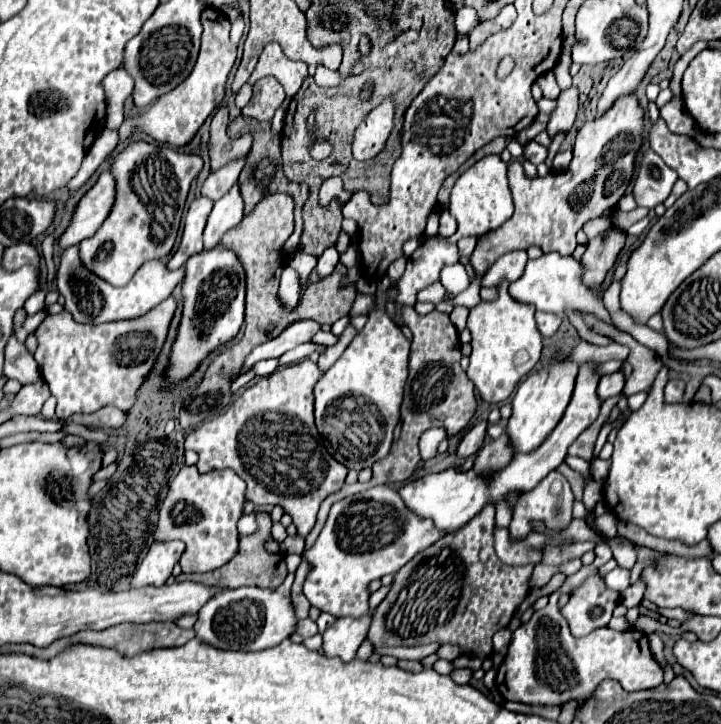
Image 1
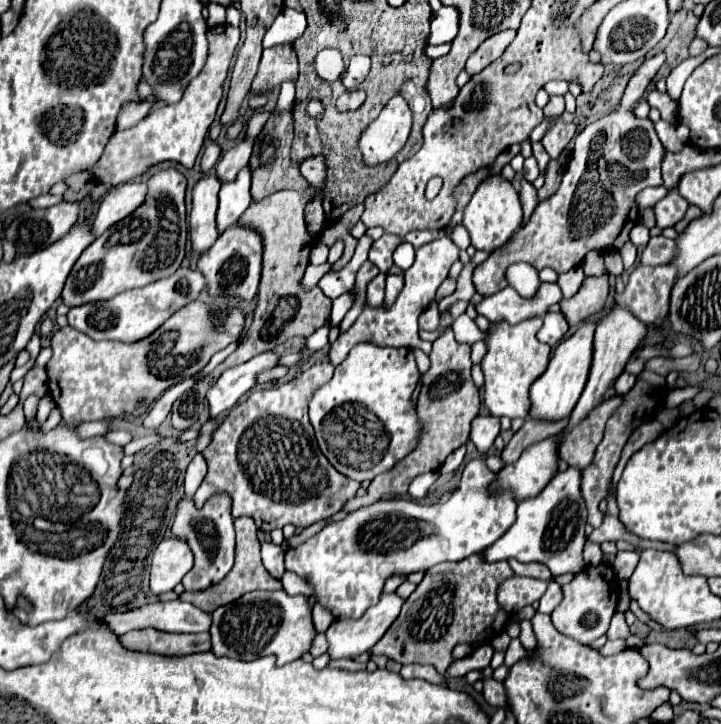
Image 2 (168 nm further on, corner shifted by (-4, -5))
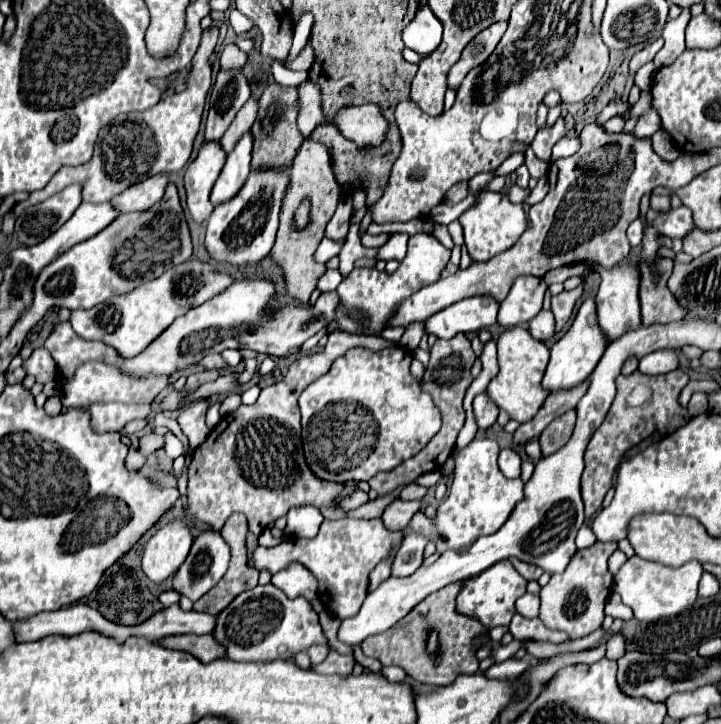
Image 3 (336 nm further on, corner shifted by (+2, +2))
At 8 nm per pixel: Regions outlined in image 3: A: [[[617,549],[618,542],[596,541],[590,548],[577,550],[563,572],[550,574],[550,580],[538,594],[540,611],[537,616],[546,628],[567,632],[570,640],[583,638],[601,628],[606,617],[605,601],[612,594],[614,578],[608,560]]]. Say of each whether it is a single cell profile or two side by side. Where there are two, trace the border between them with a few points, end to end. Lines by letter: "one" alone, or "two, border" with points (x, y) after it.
A: one

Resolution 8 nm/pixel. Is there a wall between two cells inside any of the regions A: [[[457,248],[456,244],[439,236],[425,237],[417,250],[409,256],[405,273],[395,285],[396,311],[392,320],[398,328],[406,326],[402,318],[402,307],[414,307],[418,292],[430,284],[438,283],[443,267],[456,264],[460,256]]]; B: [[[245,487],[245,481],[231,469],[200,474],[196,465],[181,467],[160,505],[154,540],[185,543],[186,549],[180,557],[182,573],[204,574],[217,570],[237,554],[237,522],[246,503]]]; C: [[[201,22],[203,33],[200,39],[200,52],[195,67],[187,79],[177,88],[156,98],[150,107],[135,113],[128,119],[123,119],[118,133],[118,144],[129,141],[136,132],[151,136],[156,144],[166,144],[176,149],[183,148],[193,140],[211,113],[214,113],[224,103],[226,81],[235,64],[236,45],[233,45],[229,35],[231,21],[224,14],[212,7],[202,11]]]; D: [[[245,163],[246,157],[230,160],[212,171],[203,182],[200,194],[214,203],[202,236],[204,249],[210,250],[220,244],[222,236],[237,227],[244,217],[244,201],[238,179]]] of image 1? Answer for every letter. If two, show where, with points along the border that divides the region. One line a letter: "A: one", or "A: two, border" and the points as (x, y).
A: one
B: one
C: one
D: two, border (237, 183), (225, 192), (213, 202)

